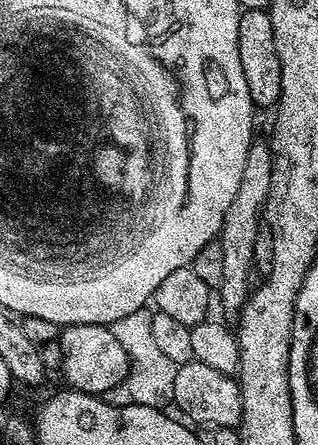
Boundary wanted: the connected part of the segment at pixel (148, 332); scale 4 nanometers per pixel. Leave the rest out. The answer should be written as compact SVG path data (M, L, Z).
M147 308L134 311L111 325L114 339L122 343L122 351L128 356L128 373L124 382L114 387L106 395L112 405L145 405L155 409L164 409L174 401L174 379L177 365L166 359L165 353L157 349L151 326L152 313Z

